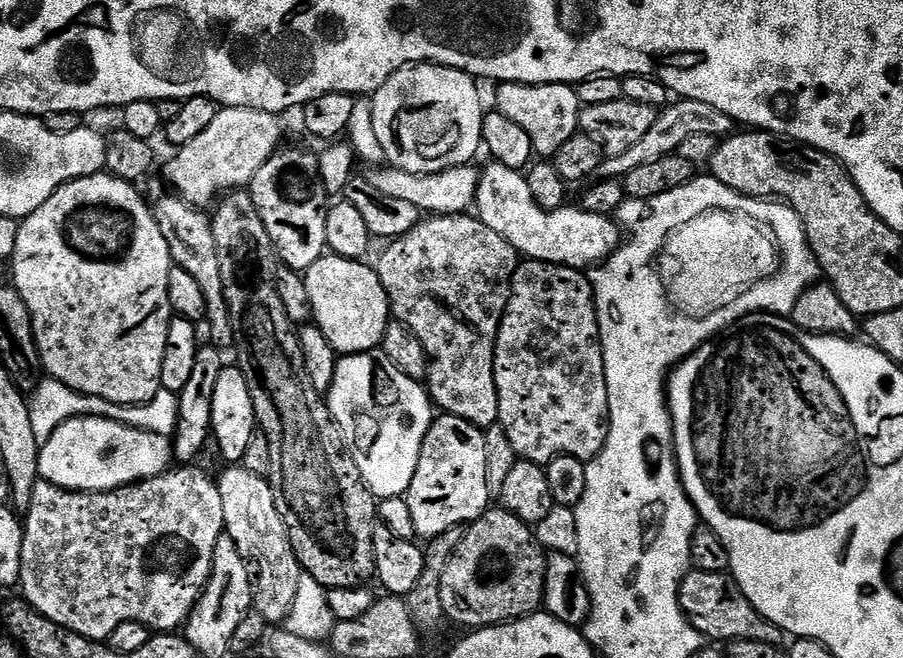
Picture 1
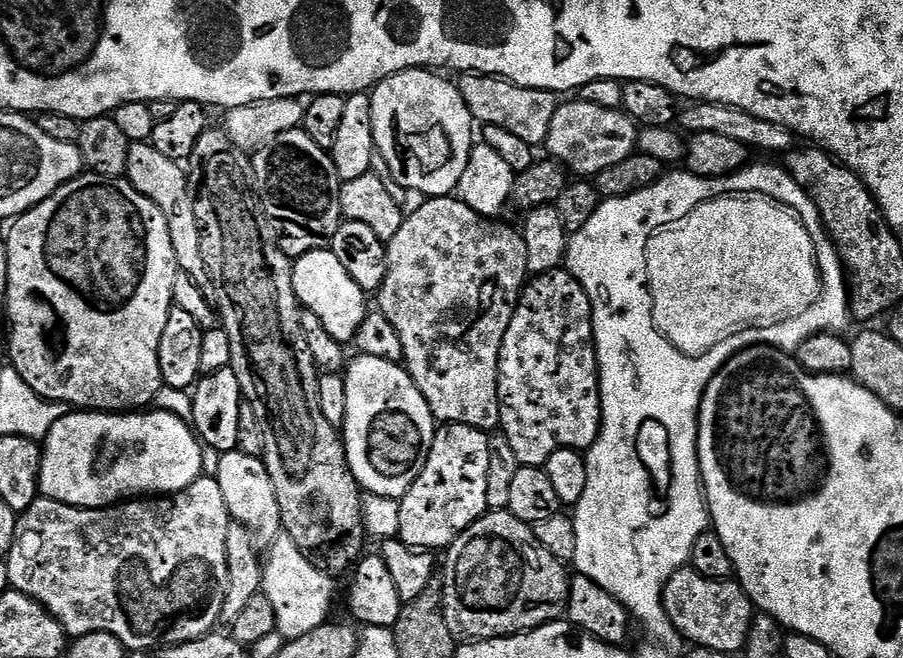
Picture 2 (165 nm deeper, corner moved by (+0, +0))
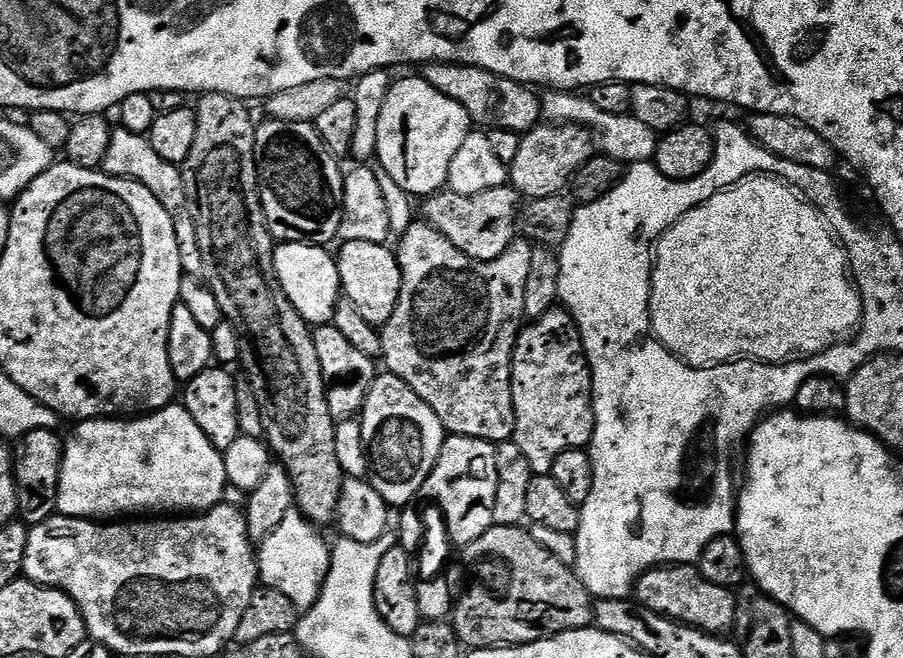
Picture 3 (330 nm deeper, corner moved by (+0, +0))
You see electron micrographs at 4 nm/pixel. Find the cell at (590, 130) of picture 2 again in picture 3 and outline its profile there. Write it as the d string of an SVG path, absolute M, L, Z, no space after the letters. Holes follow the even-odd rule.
M544 122L521 135L518 155L514 157L512 164L507 165L508 179L511 187L515 188L521 197L527 198L528 200L559 196L571 185L572 176L576 171L582 166L586 166L586 162L592 159L593 155L594 137L587 128L578 124L554 125Z

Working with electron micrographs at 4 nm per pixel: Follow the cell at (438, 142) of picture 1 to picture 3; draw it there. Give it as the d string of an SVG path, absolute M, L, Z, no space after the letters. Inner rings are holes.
M419 75L408 76L405 80L397 79L392 89L386 94L386 102L382 102L382 114L378 114L378 140L376 142L375 159L386 168L391 178L409 197L427 198L441 191L448 182L450 162L454 162L454 154L466 142L468 133L473 127L472 120L454 102L454 98L446 98L430 82L426 82Z

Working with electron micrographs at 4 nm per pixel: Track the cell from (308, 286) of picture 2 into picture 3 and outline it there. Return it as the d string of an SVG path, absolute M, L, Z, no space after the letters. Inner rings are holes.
M280 242L275 245L272 253L272 272L280 291L309 326L329 323L335 317L336 306L342 299L336 258L328 251L327 247L318 244Z

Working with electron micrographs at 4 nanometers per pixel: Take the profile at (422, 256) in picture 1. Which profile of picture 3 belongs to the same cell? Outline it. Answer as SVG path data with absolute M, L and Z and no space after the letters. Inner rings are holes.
M425 221L412 223L396 248L402 286L390 320L380 330L382 364L404 382L442 422L445 433L503 444L512 436L512 352L524 318L526 279L533 245L518 236L498 258L482 263L462 254Z

